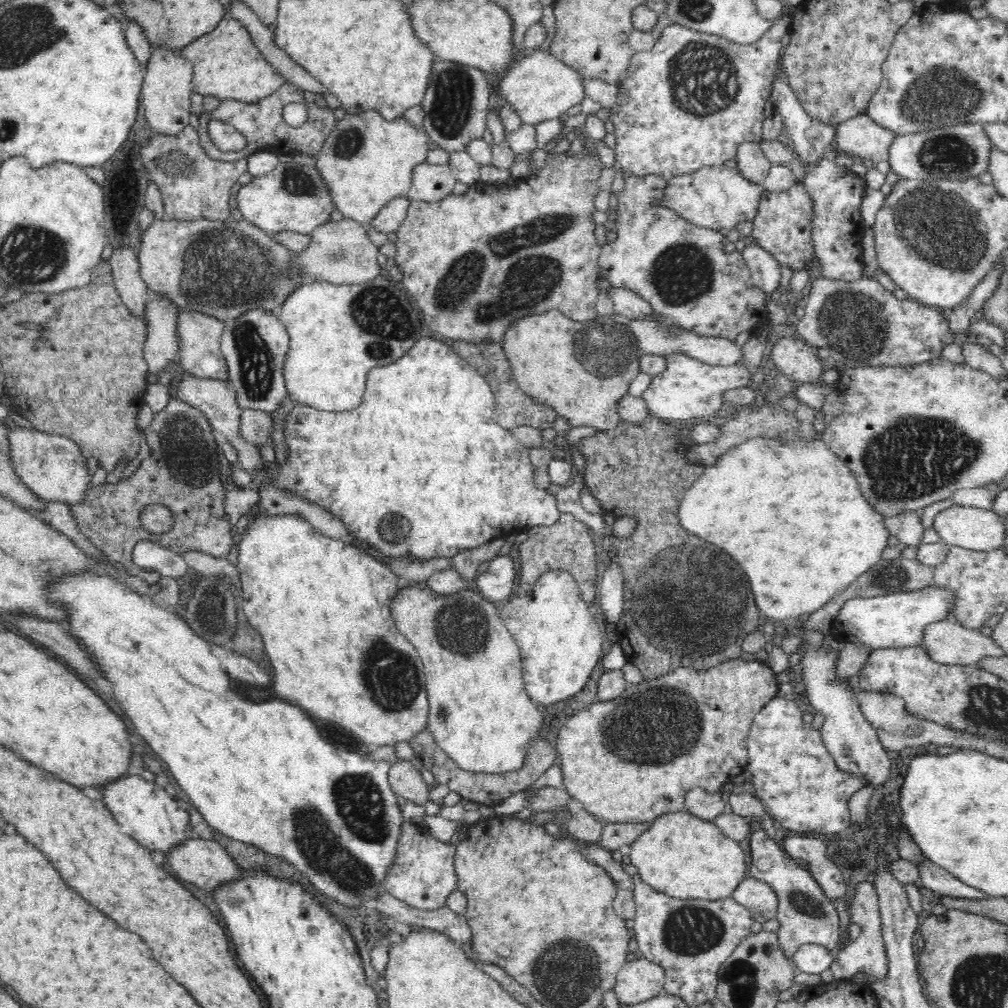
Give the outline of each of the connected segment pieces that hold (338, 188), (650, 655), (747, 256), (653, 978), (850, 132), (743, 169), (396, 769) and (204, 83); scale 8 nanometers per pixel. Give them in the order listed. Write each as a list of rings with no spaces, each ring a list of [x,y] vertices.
[[[374,110],[362,111],[358,114],[346,113],[342,120],[336,121],[334,124],[334,130],[330,132],[329,137],[319,148],[316,154],[317,163],[315,164],[318,169],[319,176],[326,183],[326,188],[330,189],[330,200],[334,201],[334,208],[340,210],[343,216],[352,220],[355,220],[358,223],[362,223],[365,226],[369,226],[371,220],[378,214],[379,210],[382,210],[383,206],[386,206],[387,202],[390,202],[392,198],[405,196],[406,192],[411,186],[411,171],[414,170],[414,166],[426,161],[427,157],[427,143],[429,142],[428,134],[422,126],[413,126],[412,124],[407,124],[406,120],[394,120],[389,121],[384,119],[380,113],[374,112]]]
[[[651,418],[642,424],[622,422],[612,430],[581,438],[578,443],[586,462],[581,475],[586,490],[598,499],[608,517],[630,516],[631,513],[638,516],[638,528],[625,540],[615,540],[611,533],[607,533],[601,555],[606,564],[609,561],[608,544],[615,541],[614,555],[622,569],[622,619],[615,625],[617,643],[629,662],[642,666],[649,678],[662,678],[682,667],[705,671],[730,659],[738,659],[742,654],[743,639],[754,628],[760,628],[763,621],[762,616],[758,616],[750,590],[746,590],[742,570],[734,570],[734,562],[730,562],[726,554],[714,550],[714,546],[708,546],[700,538],[690,538],[690,534],[680,530],[676,520],[680,496],[695,482],[696,476],[702,476],[704,467],[686,466],[686,462],[682,462],[682,454],[678,453],[680,443],[670,437],[671,430],[666,423],[660,424]]]
[[[747,244],[741,253],[754,286],[762,292],[774,292],[780,287],[780,265],[770,253],[757,244]]]
[[[636,958],[622,966],[612,991],[620,1005],[638,1004],[663,992],[665,976],[659,964]]]
[[[864,114],[848,118],[844,122],[838,122],[834,127],[835,140],[833,143],[836,144],[836,151],[838,153],[848,153],[856,160],[861,161],[872,160],[872,162],[878,163],[887,160],[890,144],[897,138],[890,130],[883,129],[882,126],[870,120],[870,117]]]
[[[746,142],[738,146],[736,152],[737,167],[745,179],[762,185],[771,166],[770,160],[764,154],[763,142]]]
[[[393,760],[388,769],[390,789],[402,795],[406,800],[412,800],[424,805],[429,800],[429,790],[419,770],[410,761]]]
[[[228,15],[218,22],[214,30],[202,34],[179,52],[192,65],[192,89],[204,97],[212,95],[220,101],[234,99],[258,102],[259,99],[274,94],[274,90],[287,82],[260,53],[244,25]]]

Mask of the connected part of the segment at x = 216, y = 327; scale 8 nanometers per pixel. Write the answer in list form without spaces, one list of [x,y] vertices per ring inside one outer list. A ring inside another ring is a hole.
[[[178,310],[178,326],[176,326],[181,343],[178,363],[186,374],[198,378],[215,378],[228,380],[226,360],[220,349],[220,340],[224,331],[224,321],[198,311]]]

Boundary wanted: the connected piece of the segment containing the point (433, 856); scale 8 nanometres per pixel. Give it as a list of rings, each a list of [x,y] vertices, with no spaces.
[[[403,822],[401,833],[393,865],[389,866],[389,873],[383,882],[384,892],[422,910],[438,910],[446,906],[448,896],[458,889],[454,872],[456,846],[438,841],[414,823]]]

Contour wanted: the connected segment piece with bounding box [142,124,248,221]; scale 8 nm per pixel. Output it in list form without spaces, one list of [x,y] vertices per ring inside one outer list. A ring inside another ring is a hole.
[[[188,124],[180,134],[176,136],[166,136],[158,134],[150,142],[144,142],[142,148],[144,164],[154,180],[154,185],[158,187],[158,192],[162,195],[164,205],[164,215],[166,219],[175,221],[197,221],[198,219],[208,219],[209,221],[231,220],[230,200],[232,200],[232,186],[238,178],[246,172],[248,166],[248,155],[240,154],[233,160],[214,160],[210,158],[202,149],[197,128]],[[180,150],[184,152],[192,162],[194,162],[194,174],[192,176],[170,176],[164,172],[166,166],[162,162],[156,162],[162,158],[160,154]]]

